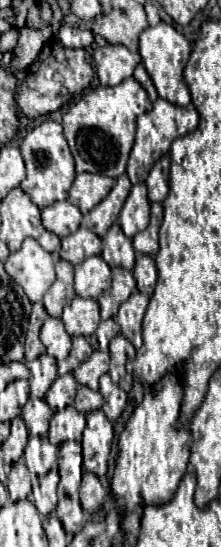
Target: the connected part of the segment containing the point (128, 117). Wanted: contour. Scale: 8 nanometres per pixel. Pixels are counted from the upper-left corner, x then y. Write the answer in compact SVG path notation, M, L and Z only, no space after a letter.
M126 78L118 86L90 88L70 104L64 112L64 138L76 160L76 172L96 172L118 178L126 170L130 150L134 146L136 118L150 106L146 90L134 80Z

